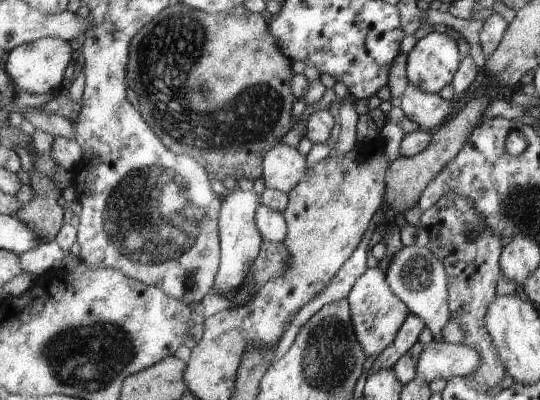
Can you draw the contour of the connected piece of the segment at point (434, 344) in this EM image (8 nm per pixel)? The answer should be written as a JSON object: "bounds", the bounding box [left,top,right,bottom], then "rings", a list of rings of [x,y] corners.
{"bounds":[417,340,480,382],"rings":[[[434,340],[425,346],[417,360],[417,371],[428,382],[437,378],[449,381],[473,374],[480,363],[478,350],[462,343],[457,345]]]}

